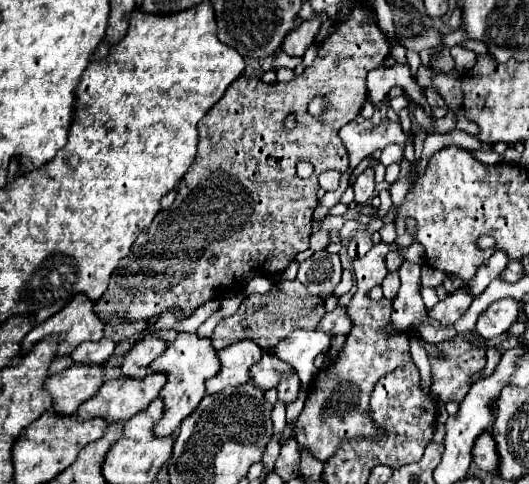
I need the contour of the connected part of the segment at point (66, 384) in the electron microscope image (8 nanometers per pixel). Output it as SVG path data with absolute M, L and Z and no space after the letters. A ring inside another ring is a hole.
M73 364L67 370L49 376L45 390L53 400L51 410L59 416L75 414L79 404L97 394L103 384L103 374L103 364Z

